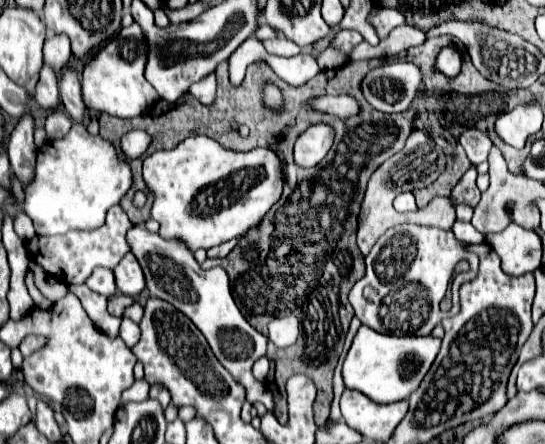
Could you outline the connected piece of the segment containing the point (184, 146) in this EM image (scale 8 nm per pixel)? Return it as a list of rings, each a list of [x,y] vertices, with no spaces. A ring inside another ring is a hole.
[[[206,135],[184,139],[170,151],[156,151],[144,159],[144,181],[154,193],[152,219],[160,223],[160,235],[182,239],[196,249],[226,243],[260,223],[260,217],[280,199],[284,187],[282,163],[270,149],[238,153],[224,149]],[[202,191],[202,213],[198,207]]]

